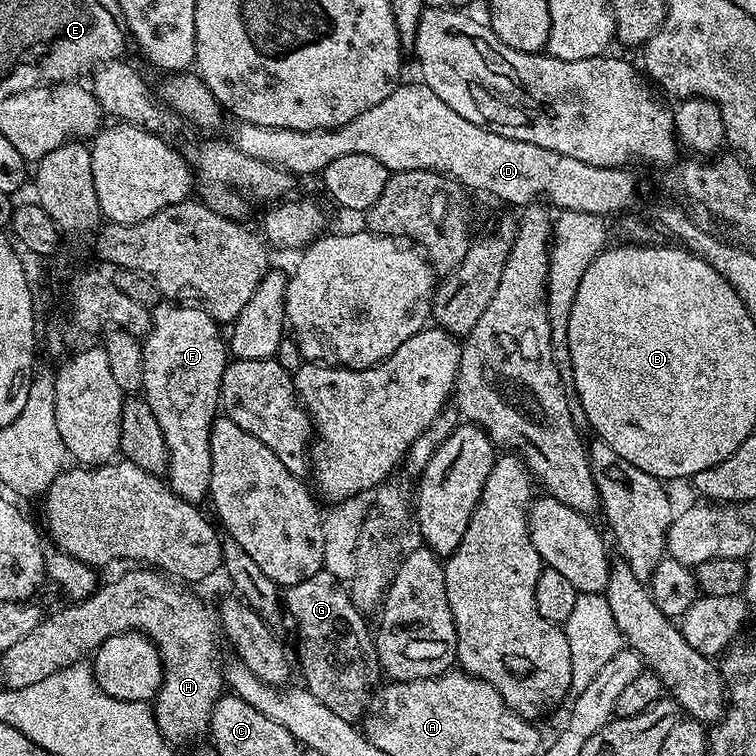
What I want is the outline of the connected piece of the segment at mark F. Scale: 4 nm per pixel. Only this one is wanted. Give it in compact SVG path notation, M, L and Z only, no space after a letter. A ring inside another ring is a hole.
M160 302L151 309L150 327L142 340L144 361L142 362L142 398L154 410L154 418L162 430L162 438L168 451L166 483L177 496L189 503L199 505L200 499L208 496L210 486L210 434L212 424L218 418L220 383L224 365L230 356L226 351L226 340L220 337L221 325L202 309L179 302Z

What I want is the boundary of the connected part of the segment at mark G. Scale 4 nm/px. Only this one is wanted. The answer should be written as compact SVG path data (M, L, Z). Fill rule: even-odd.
M321 569L300 583L287 585L282 604L285 613L288 612L299 627L296 664L302 672L303 685L338 718L363 721L381 683L382 669L370 624L368 628L365 613L354 606L345 581Z

